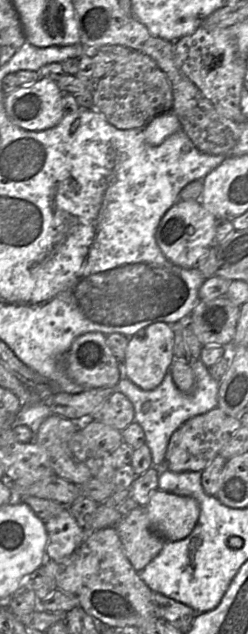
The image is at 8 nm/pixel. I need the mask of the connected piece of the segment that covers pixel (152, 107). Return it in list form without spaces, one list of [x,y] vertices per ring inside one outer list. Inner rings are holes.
[[[131,50],[124,60],[115,62],[108,75],[96,80],[93,96],[94,109],[120,130],[144,128],[158,115],[173,111],[173,91],[168,77],[151,57],[139,51]]]

